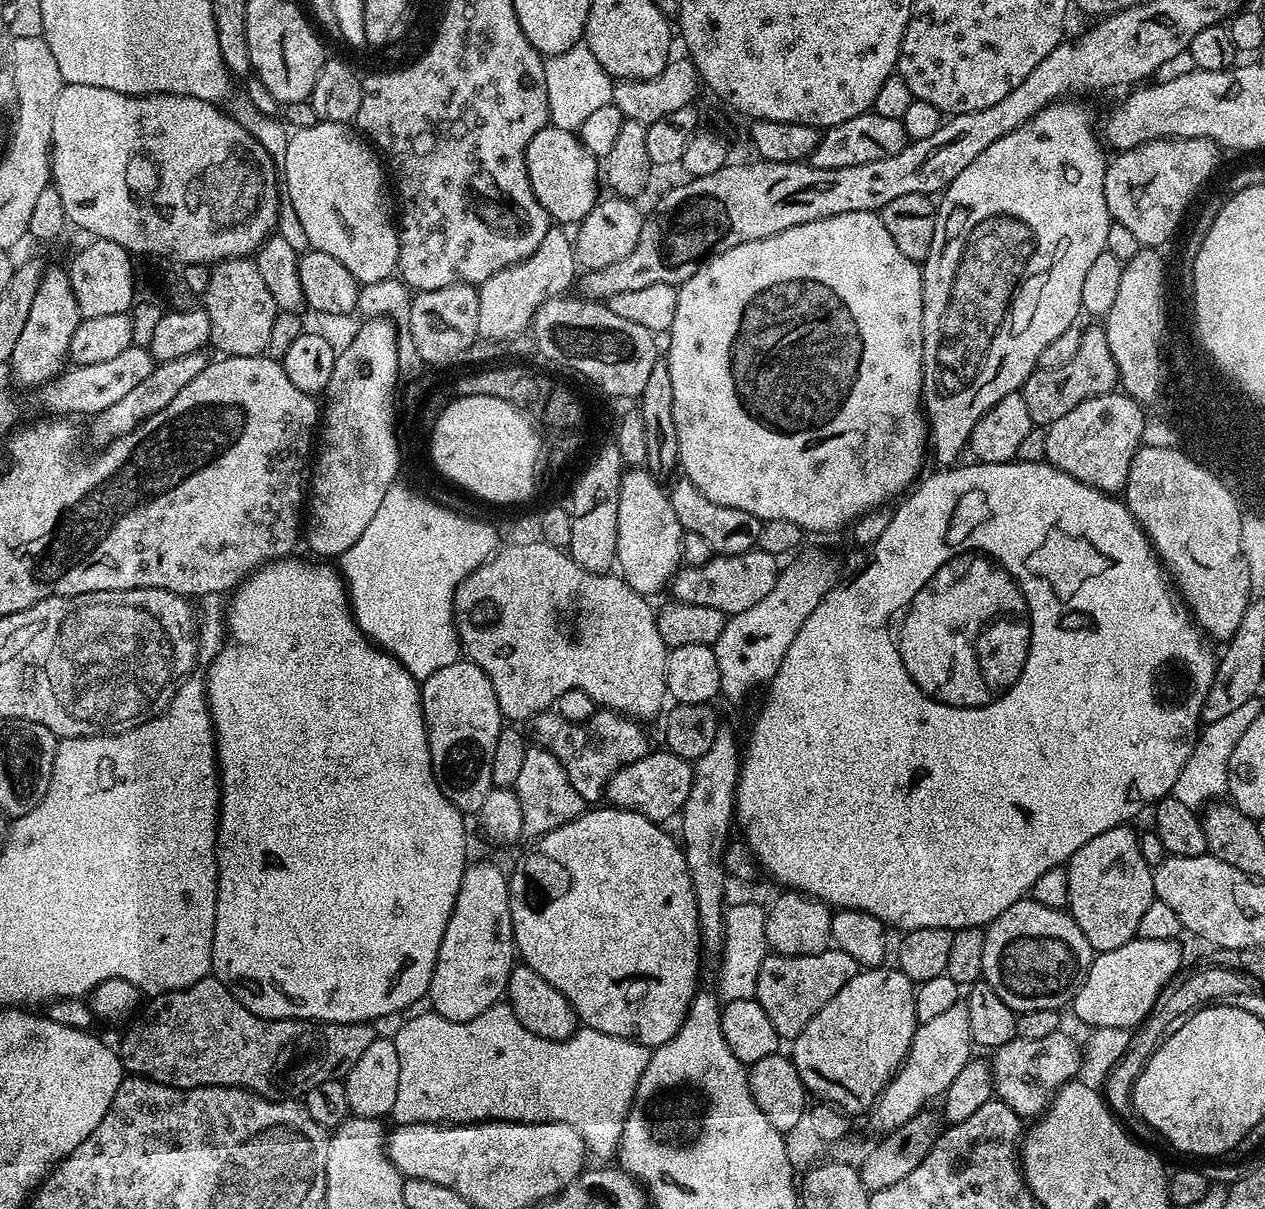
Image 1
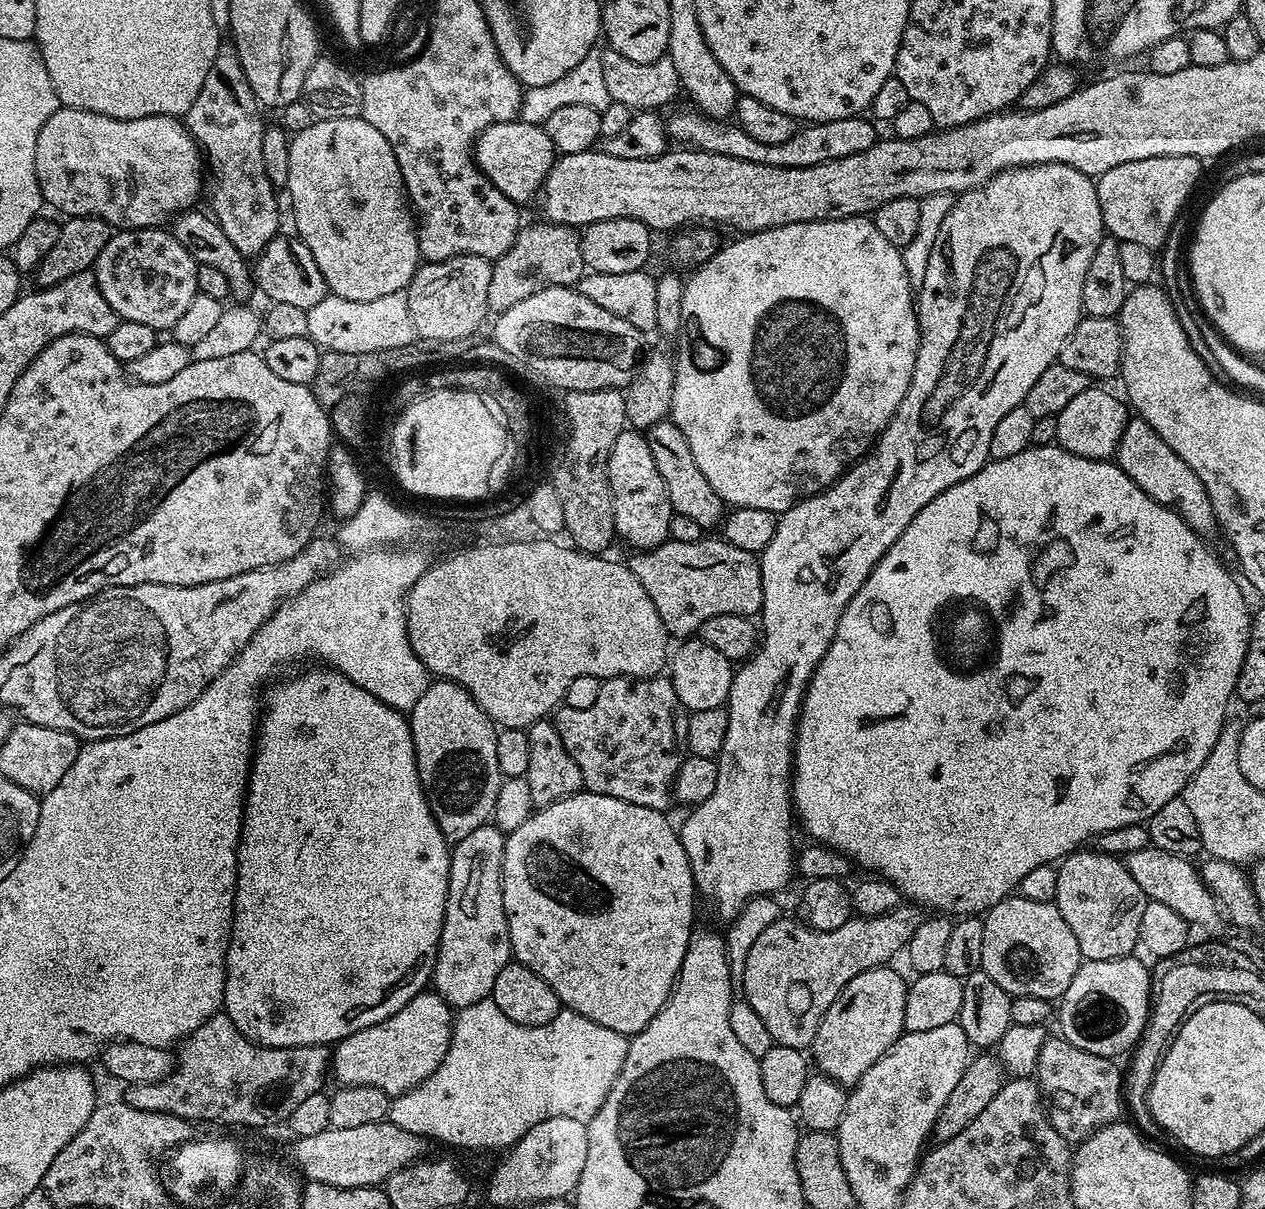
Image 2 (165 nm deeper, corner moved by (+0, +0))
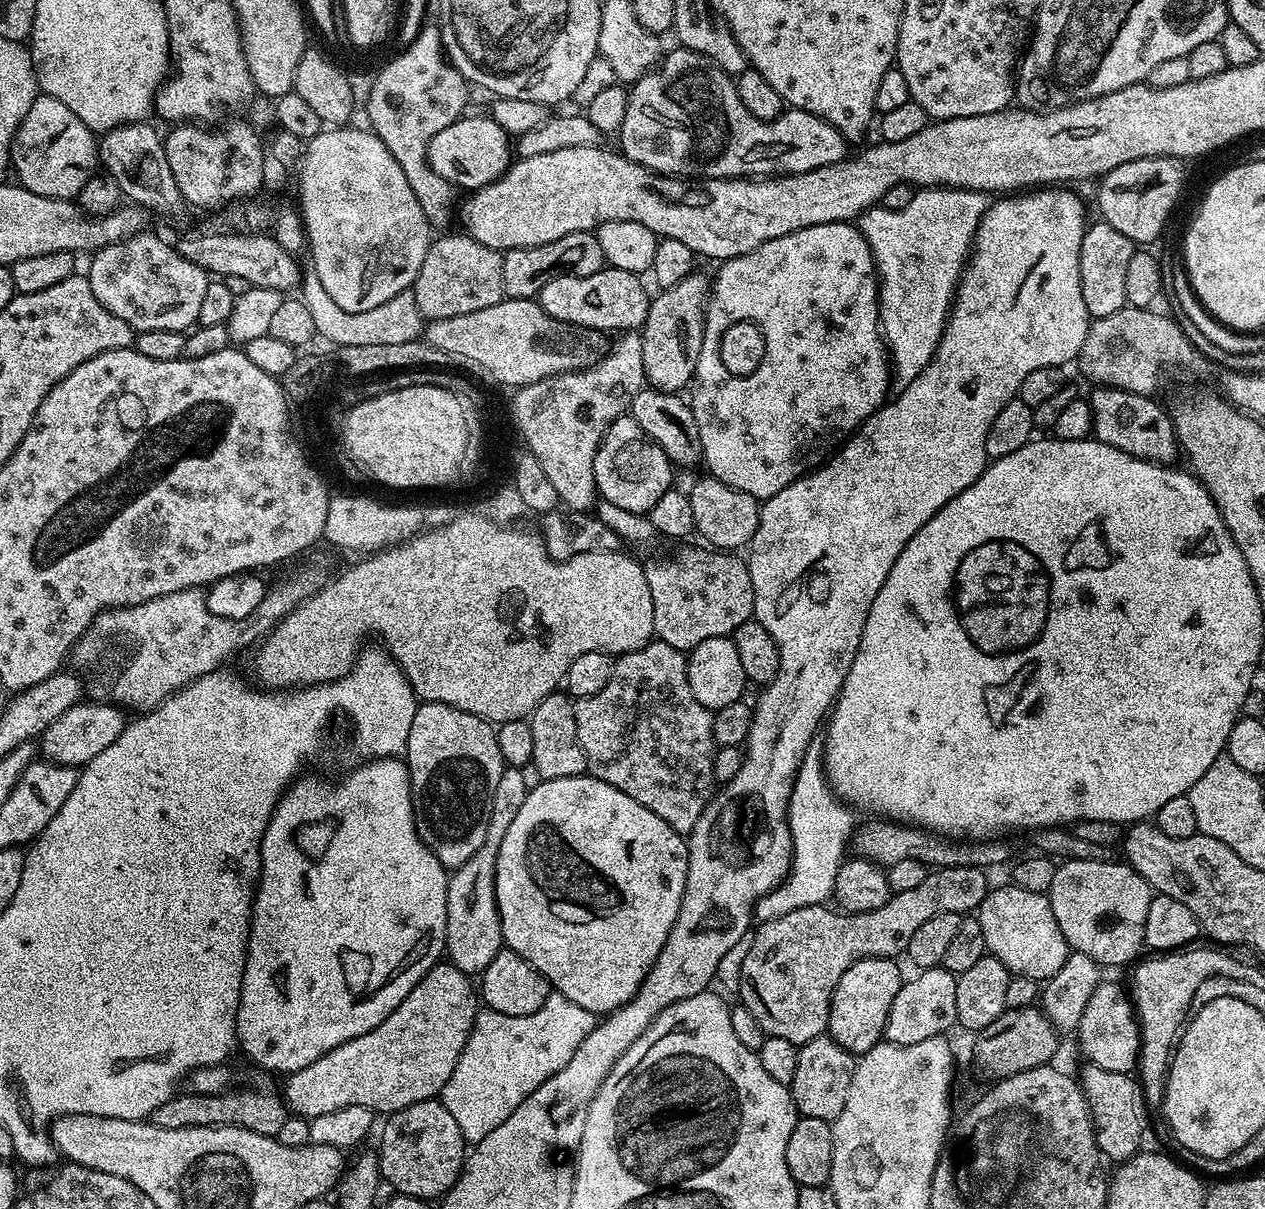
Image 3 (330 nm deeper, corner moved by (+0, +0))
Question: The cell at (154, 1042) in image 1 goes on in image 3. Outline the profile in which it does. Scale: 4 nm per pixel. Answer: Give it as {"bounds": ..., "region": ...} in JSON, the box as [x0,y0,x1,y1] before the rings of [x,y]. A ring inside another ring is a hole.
{"bounds":[150,1088,286,1136],"region":[[[248,1088],[245,1092],[229,1090],[218,1096],[198,1096],[180,1094],[167,1100],[154,1110],[150,1117],[151,1123],[160,1128],[178,1130],[179,1128],[221,1128],[232,1124],[236,1128],[254,1130],[254,1134],[274,1136],[282,1130],[282,1122],[286,1119],[286,1105],[279,1095],[267,1092],[264,1088]]]}

